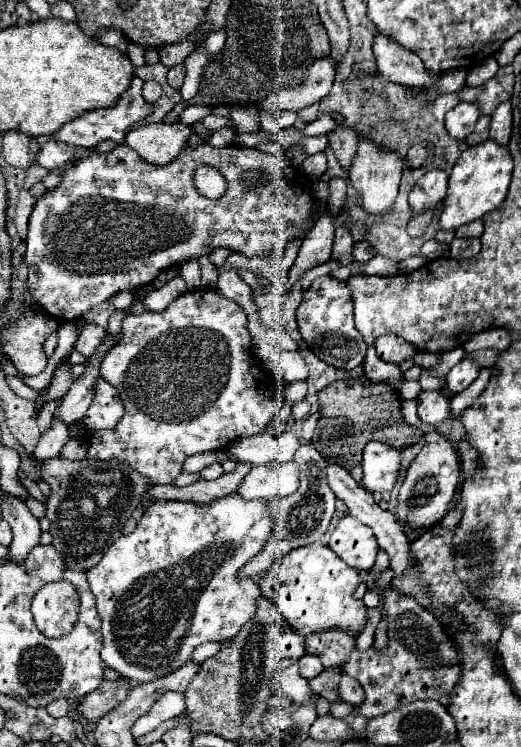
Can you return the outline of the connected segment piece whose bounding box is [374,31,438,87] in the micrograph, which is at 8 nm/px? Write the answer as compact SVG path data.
M380 31L374 33L374 57L378 63L378 75L382 81L394 81L412 87L430 87L438 81L438 75L428 75L424 63L412 51L406 51L400 43L386 39Z

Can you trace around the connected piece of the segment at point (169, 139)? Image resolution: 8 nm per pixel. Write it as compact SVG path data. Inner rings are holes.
M146 123L126 135L126 145L150 165L170 163L196 131L184 123Z

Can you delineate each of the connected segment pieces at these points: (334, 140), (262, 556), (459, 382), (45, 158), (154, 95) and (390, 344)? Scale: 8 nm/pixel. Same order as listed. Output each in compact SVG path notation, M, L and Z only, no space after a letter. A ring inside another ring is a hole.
M344 125L334 127L328 133L328 143L330 143L334 155L340 159L342 169L348 169L350 161L356 153L356 147L358 147L358 135L352 131L352 127L344 127Z
M268 541L266 547L250 563L246 563L240 573L246 575L246 577L254 577L256 573L266 571L274 563L278 563L288 551L290 551L290 545L286 541Z
M464 357L450 373L448 373L448 389L454 391L454 393L460 393L464 391L476 377L478 377L478 371L482 371L482 367L470 359L470 357Z
M48 139L42 149L38 151L36 155L36 161L38 165L46 167L46 169L60 169L64 167L70 159L74 159L76 155L76 147L74 145L66 145L62 141L54 141L54 139Z
M146 81L142 93L144 93L144 99L146 99L146 101L154 103L154 101L162 95L162 87L160 87L156 81Z
M396 335L378 337L374 347L376 347L376 353L380 355L380 359L384 359L388 363L396 363L396 365L406 359L412 359L416 355L416 347L410 347L410 343L406 343L404 339L398 339Z

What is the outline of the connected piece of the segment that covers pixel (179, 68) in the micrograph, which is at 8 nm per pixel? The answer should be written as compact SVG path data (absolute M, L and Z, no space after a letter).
M176 65L176 67L172 67L172 69L168 71L168 83L170 83L172 87L182 87L184 75L186 75L184 65Z

